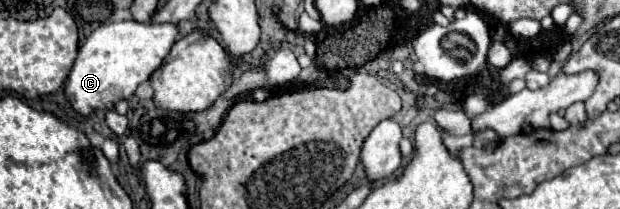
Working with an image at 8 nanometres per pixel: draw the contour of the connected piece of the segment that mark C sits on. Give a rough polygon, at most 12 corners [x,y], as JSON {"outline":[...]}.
{"outline":[[176,24],[98,26],[64,96],[82,116],[128,100],[162,64]]}

